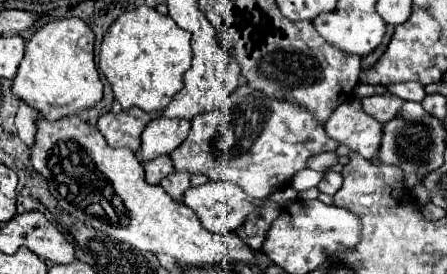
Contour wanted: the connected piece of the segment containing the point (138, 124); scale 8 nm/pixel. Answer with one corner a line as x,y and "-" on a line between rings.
138,107
120,111
120,113
110,111
98,119
98,129
106,137
110,147
128,147
132,151
138,151
140,135
150,119
152,115

